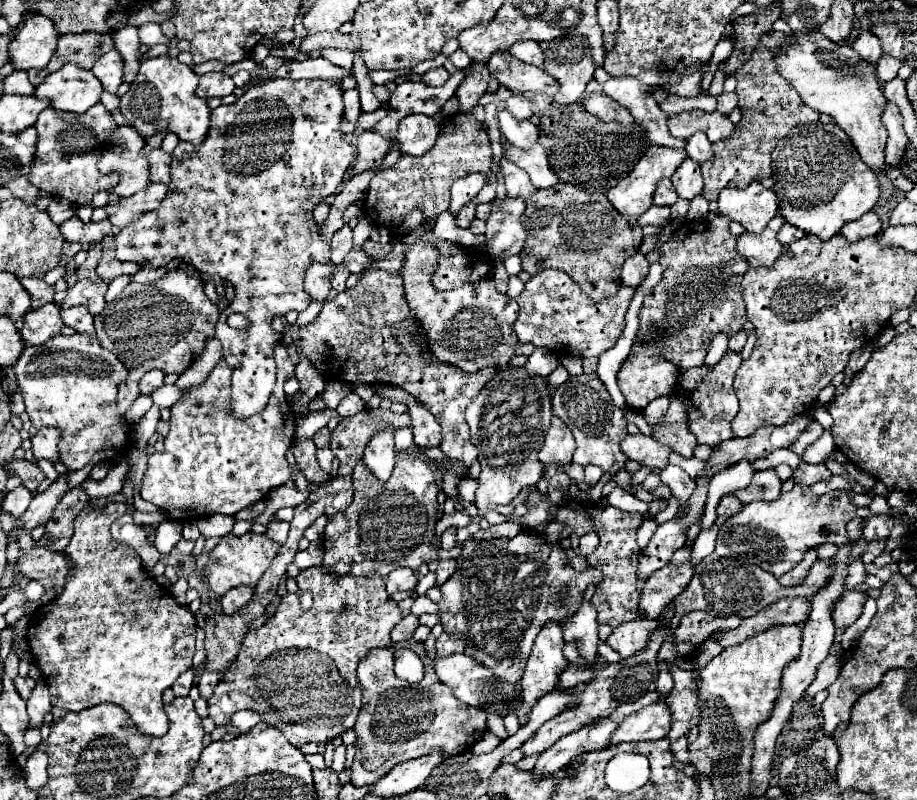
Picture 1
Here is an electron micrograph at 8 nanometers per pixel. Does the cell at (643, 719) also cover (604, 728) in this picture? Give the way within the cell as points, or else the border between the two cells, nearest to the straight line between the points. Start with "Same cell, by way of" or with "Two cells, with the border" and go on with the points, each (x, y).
Two cells, with the border (611, 745), (614, 732), (616, 732), (620, 724), (628, 716), (638, 712), (644, 706), (649, 706), (663, 699)

